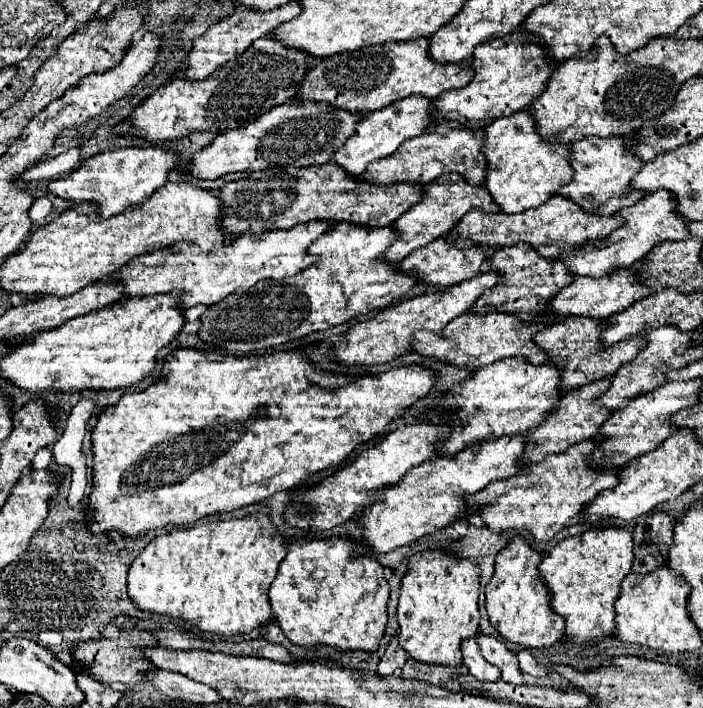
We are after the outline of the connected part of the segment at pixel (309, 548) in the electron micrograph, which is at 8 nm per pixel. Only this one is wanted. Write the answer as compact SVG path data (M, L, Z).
M331 536L331 538L299 538L291 550L287 550L285 560L281 562L275 580L269 588L269 600L273 616L279 622L283 634L299 646L329 644L341 650L367 650L373 652L379 648L383 630L387 624L387 600L389 586L383 576L383 566L371 556L361 554L353 556L351 552L359 548L361 542L355 542L349 536Z

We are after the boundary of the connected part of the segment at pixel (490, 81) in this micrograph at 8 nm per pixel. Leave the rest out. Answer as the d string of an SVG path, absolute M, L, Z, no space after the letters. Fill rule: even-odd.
M511 32L475 48L471 66L475 76L467 86L447 90L443 96L435 98L435 120L459 120L467 128L485 128L497 118L525 110L531 106L531 100L545 92L551 74L559 68L559 62L547 56L541 38L533 32Z

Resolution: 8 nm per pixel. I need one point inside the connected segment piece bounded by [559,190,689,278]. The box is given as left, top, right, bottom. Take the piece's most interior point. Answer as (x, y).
(654, 219)

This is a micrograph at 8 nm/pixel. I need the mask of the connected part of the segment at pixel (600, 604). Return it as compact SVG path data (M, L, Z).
M591 528L561 540L539 564L539 574L551 590L553 610L565 618L565 636L587 644L615 632L615 600L621 580L631 572L633 534L627 528Z

